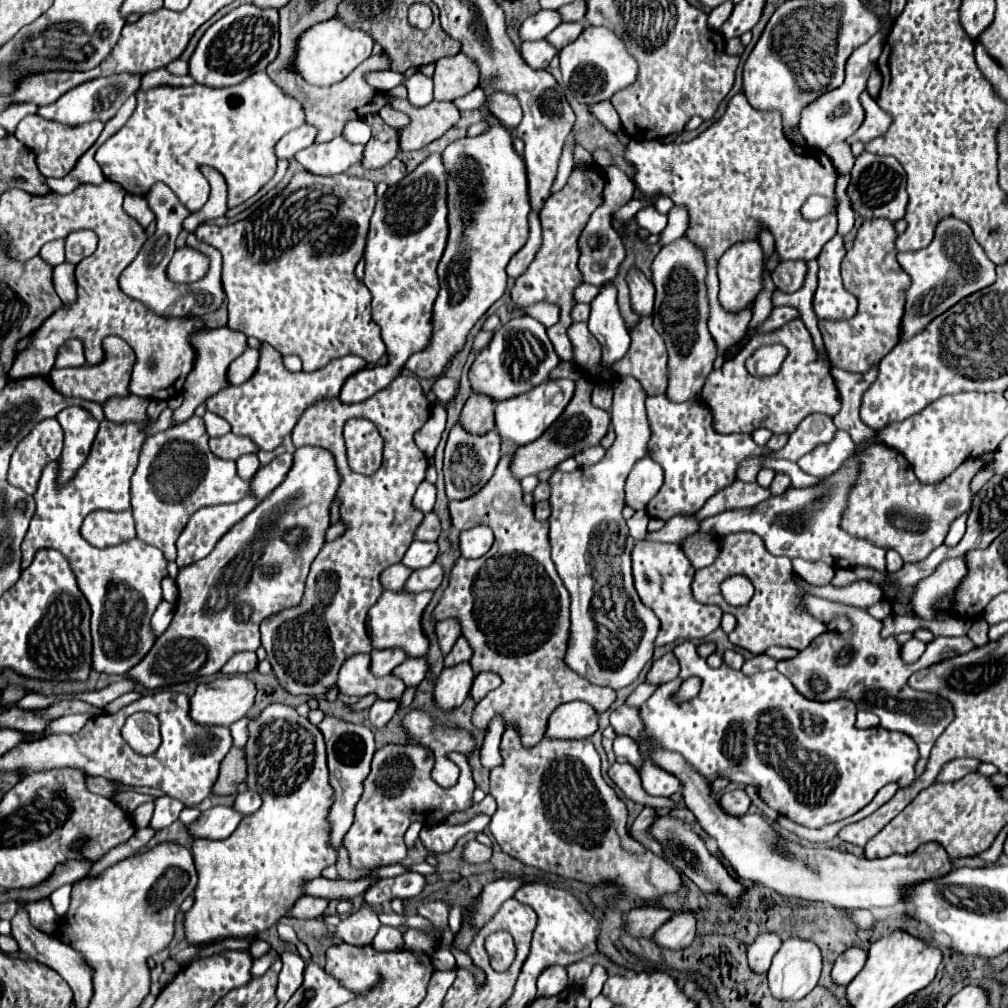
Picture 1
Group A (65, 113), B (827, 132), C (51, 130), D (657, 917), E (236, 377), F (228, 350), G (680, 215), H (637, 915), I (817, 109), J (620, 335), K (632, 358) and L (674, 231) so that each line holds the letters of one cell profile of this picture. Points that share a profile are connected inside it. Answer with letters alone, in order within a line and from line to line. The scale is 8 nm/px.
A
B I
C
D H
E
F
G L
J
K

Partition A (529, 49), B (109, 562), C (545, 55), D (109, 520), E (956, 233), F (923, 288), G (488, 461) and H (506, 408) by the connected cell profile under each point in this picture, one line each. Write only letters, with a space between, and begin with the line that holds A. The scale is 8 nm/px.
A C
B
D
E F
G
H

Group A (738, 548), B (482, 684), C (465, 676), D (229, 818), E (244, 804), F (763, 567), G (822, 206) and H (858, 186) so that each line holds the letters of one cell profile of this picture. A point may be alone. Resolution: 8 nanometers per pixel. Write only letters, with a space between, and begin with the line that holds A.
A F
B
C
D
E
G
H

